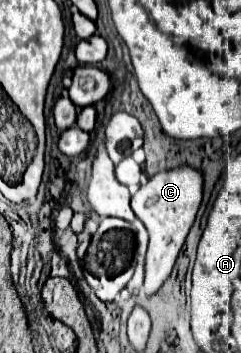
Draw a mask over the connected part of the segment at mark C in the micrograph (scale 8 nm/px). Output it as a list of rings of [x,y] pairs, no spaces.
[[[191,165],[159,171],[157,175],[149,177],[147,183],[143,183],[139,191],[131,197],[133,213],[143,221],[143,225],[149,231],[149,251],[147,251],[147,265],[145,265],[147,295],[153,295],[155,291],[159,291],[159,287],[173,271],[175,259],[195,221],[201,201],[203,201],[203,173]]]

